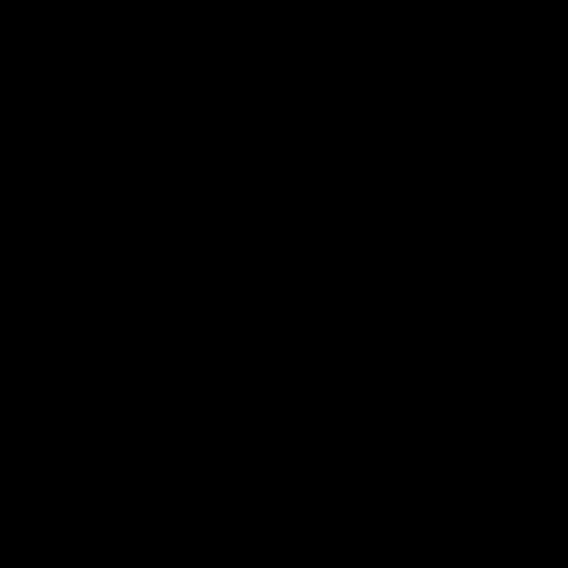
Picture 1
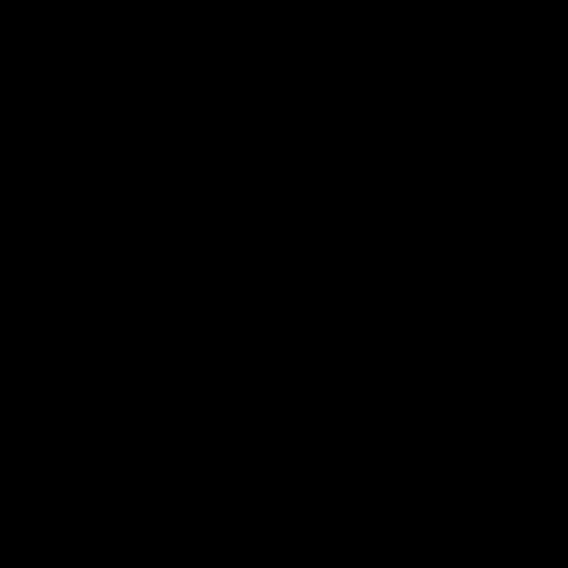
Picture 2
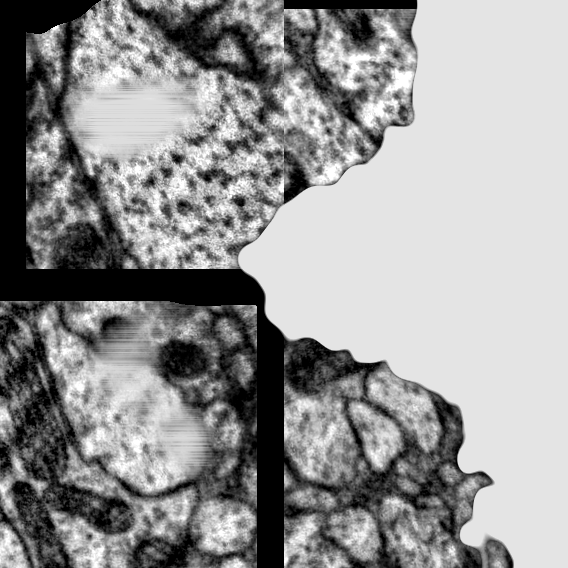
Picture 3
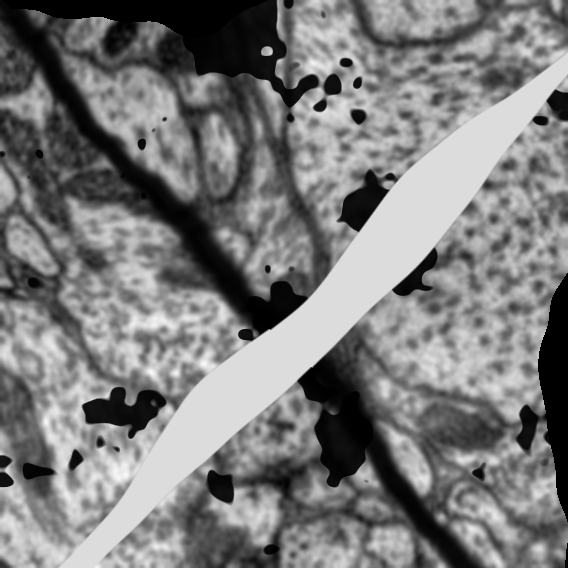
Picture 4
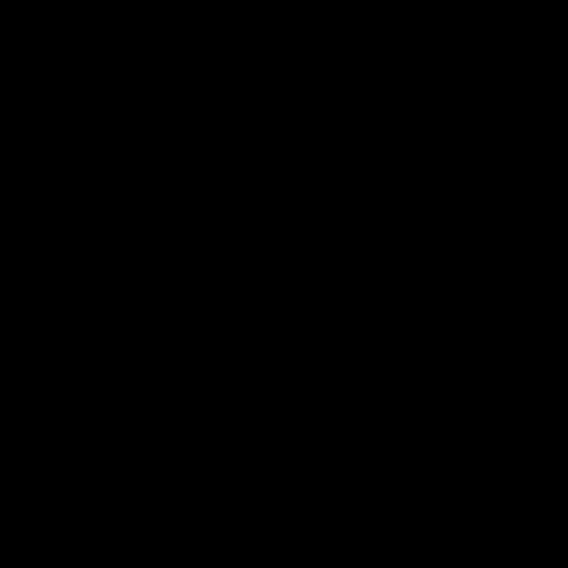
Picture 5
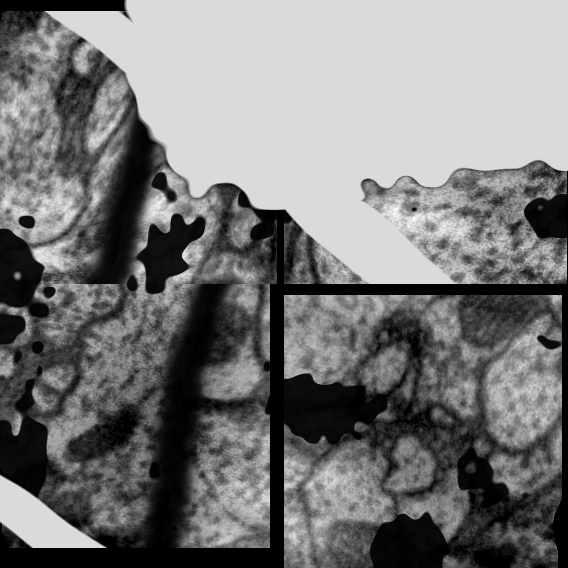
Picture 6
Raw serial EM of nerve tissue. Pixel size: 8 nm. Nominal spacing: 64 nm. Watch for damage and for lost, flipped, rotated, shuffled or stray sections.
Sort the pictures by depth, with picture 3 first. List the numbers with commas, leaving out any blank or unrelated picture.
3, 4, 6

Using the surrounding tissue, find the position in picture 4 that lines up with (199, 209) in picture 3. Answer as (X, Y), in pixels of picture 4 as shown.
(474, 258)

